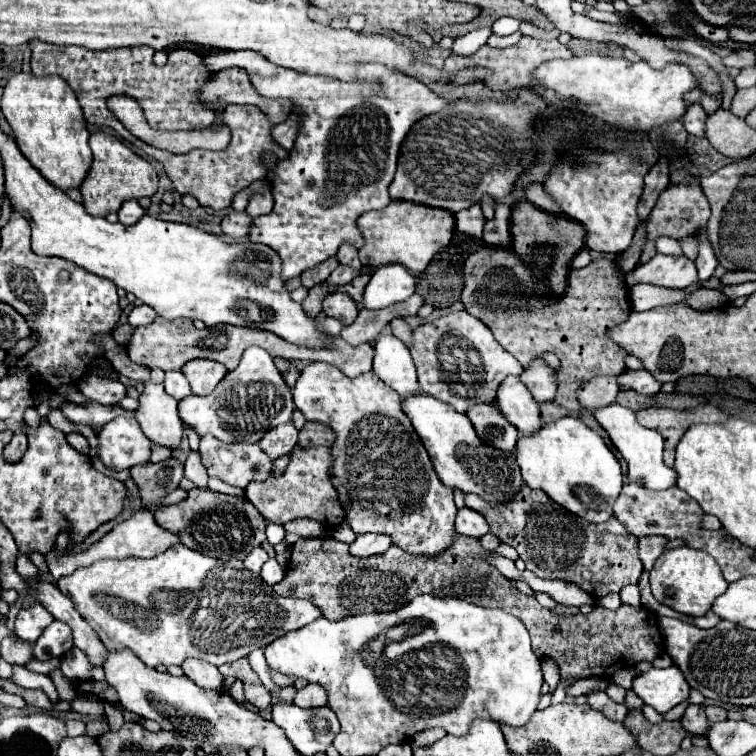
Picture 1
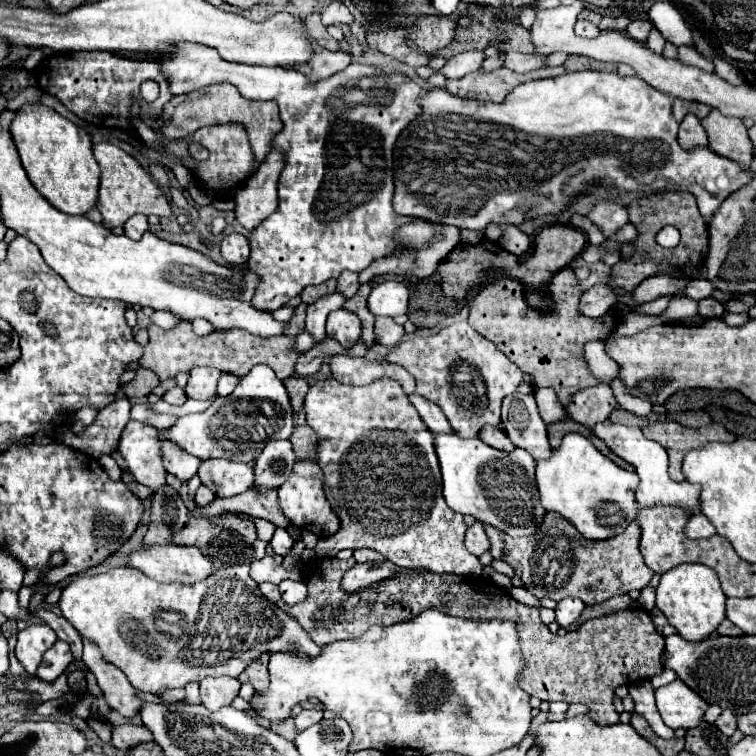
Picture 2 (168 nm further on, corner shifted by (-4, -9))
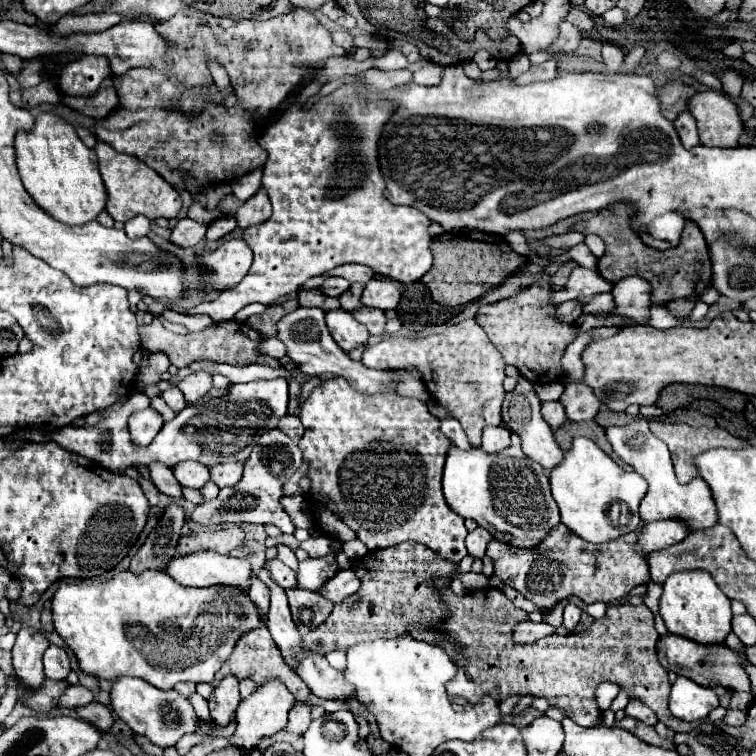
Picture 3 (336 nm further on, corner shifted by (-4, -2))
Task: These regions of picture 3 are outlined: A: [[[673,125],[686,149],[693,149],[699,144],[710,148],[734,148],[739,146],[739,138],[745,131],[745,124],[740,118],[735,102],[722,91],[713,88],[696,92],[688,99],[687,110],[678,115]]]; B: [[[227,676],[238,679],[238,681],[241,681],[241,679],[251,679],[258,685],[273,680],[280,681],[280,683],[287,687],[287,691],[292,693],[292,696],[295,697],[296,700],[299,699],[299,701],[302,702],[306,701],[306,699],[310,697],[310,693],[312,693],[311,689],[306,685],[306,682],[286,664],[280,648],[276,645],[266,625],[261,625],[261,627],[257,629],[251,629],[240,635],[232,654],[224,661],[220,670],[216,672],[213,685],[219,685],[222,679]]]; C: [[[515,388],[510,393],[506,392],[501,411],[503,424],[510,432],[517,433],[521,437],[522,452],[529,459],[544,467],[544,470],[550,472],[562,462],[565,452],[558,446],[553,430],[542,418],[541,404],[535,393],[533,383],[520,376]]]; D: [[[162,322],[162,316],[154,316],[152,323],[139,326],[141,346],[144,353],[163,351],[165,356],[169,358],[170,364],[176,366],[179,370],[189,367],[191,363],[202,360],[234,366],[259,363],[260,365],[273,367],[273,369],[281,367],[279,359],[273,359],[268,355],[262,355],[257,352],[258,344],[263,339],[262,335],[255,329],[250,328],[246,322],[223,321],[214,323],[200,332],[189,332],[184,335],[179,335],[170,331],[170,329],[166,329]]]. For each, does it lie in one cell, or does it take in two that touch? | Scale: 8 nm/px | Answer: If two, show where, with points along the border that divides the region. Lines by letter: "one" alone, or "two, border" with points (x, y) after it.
A: two, border (686, 110), (695, 120), (700, 143)
B: one
C: one
D: one

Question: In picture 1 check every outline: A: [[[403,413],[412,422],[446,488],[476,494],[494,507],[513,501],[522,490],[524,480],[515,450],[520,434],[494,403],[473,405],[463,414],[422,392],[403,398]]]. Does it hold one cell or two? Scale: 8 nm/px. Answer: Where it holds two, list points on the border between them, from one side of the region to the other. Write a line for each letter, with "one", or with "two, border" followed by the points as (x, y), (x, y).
A: two, border (465, 413), (477, 436), (483, 442), (504, 451), (514, 450)

